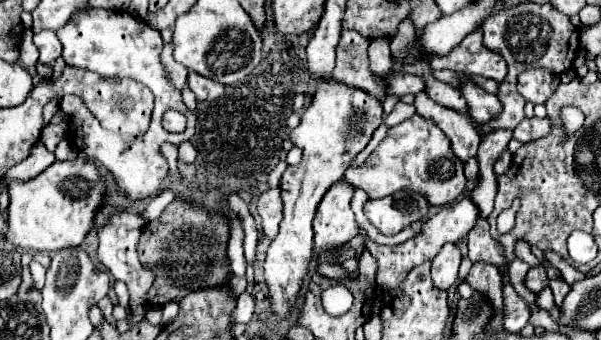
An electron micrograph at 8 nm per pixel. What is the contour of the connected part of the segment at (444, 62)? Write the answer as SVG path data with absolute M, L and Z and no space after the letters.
M482 27L466 35L466 39L458 47L454 47L454 51L450 51L450 55L434 55L434 59L430 59L430 65L432 69L454 69L462 73L490 77L498 83L502 83L508 69L502 55L484 47Z

